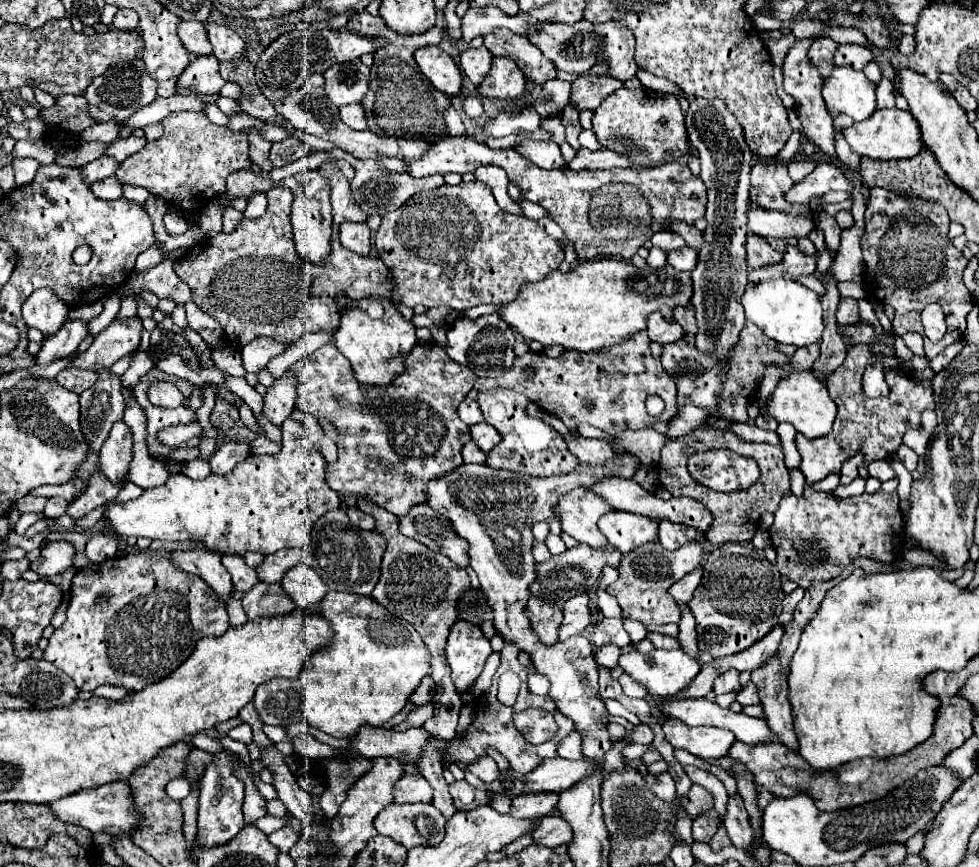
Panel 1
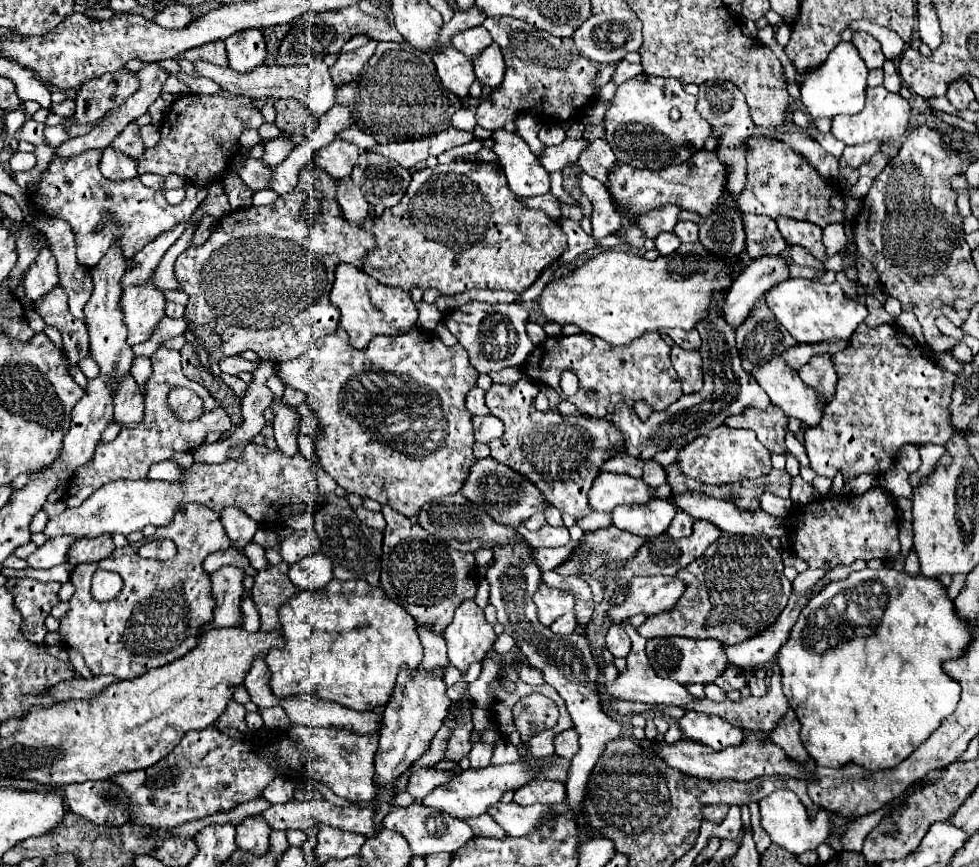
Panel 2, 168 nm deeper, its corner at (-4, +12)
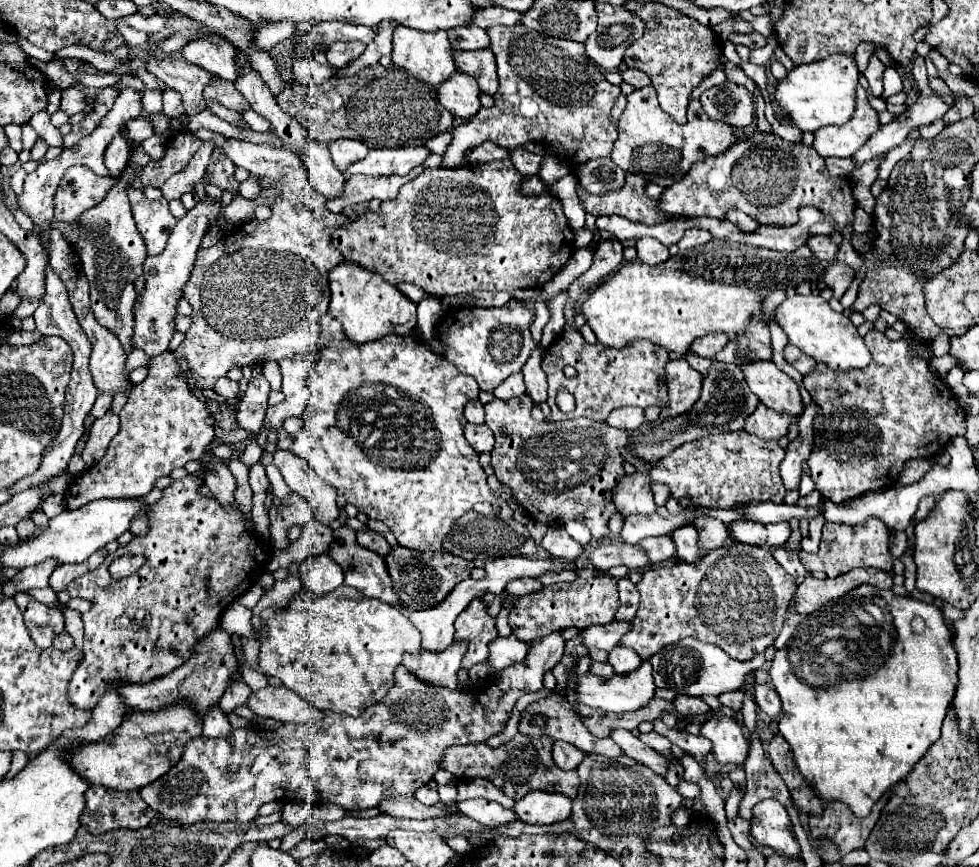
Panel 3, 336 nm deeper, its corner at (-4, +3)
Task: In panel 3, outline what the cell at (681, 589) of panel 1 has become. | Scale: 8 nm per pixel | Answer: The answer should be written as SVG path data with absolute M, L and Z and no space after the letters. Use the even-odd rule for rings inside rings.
M613 620L611 624L607 626L589 626L581 632L581 638L583 638L583 644L593 650L593 648L599 648L599 650L605 650L609 652L613 646L619 644L621 636L625 634L625 630L629 630L631 622L619 622L619 620Z

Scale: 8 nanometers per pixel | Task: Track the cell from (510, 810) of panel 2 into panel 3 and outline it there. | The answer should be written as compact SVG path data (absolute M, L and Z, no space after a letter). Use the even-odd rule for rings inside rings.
M489 800L459 802L459 812L477 820L485 828L499 828L517 820L517 814L513 810L507 810L501 804L489 802Z

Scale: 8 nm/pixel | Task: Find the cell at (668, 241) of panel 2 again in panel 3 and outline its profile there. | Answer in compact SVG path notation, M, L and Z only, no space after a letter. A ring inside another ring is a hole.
M641 238L641 240L637 240L635 248L637 248L637 254L639 254L639 260L645 262L645 264L651 264L651 266L661 264L669 258L667 246L663 246L655 238Z

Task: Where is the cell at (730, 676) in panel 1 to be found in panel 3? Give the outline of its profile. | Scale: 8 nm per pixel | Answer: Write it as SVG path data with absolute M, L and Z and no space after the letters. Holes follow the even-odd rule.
M733 690L733 692L725 692L725 694L719 694L719 700L729 706L729 708L735 708L739 710L741 704L743 704L743 698L745 698L745 692L743 690Z

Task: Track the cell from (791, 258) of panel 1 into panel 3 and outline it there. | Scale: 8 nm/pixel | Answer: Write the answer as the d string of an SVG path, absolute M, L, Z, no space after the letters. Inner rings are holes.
M711 332L703 338L697 338L697 342L693 342L693 346L689 348L689 352L695 352L703 358L715 358L715 354L725 348L725 344L729 342L729 336L725 332Z

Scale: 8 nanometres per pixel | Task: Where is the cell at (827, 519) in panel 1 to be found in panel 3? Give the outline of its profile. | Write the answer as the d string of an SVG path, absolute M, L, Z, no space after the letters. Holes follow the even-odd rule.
M867 518L863 524L837 524L837 522L827 522L823 528L823 538L817 554L809 552L799 552L801 564L805 566L807 572L823 572L829 578L841 576L849 572L851 568L863 566L863 568L879 568L885 572L893 570L893 556L889 550L889 536L891 530L879 522L877 518Z

